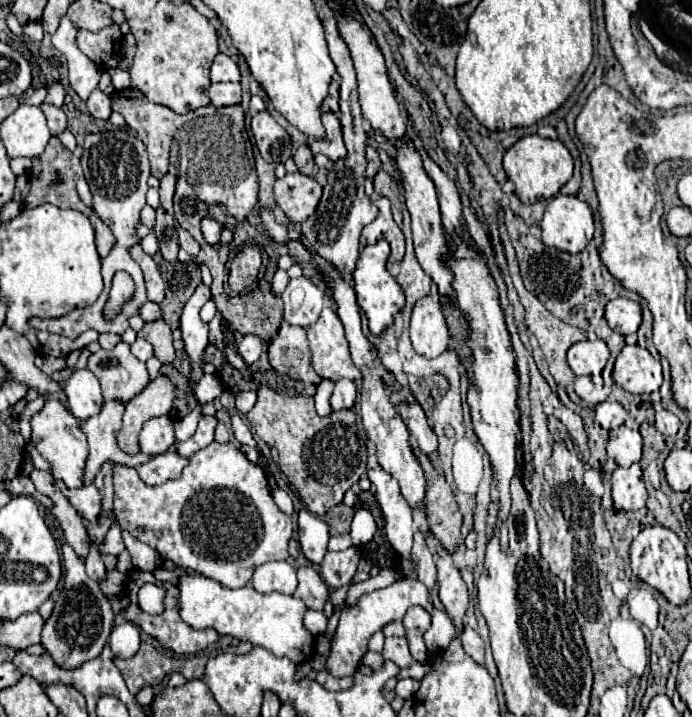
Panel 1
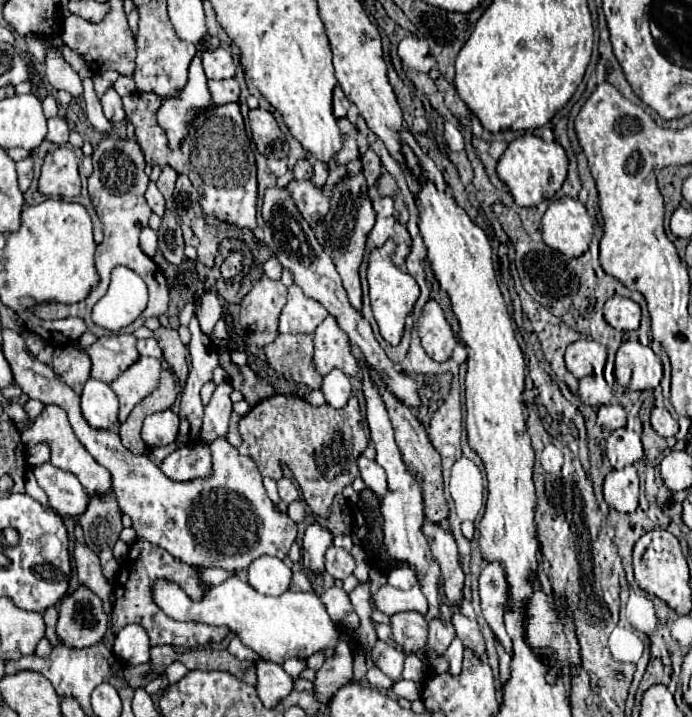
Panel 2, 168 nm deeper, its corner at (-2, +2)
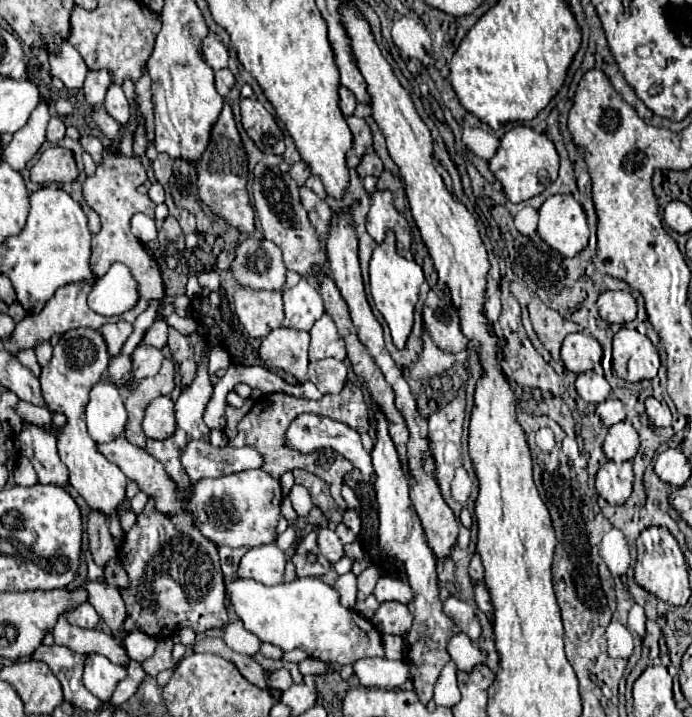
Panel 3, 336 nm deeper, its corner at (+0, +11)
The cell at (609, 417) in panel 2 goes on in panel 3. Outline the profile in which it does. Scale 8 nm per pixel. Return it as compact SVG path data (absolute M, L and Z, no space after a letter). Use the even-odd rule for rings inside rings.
M607 398L605 402L597 404L597 414L599 414L601 422L609 428L609 426L625 420L625 404L617 398Z

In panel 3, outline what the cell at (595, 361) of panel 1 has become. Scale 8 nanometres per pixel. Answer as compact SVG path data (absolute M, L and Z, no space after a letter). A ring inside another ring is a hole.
M585 332L569 334L563 340L561 360L563 360L565 368L571 370L573 374L581 374L585 370L593 370L595 364L601 362L601 356L603 356L601 344L593 336L585 334Z

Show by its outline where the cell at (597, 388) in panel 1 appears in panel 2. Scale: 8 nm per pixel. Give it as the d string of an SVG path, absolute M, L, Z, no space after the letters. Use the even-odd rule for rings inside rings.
M589 375L579 379L579 397L589 407L601 407L613 401L613 389L603 375Z

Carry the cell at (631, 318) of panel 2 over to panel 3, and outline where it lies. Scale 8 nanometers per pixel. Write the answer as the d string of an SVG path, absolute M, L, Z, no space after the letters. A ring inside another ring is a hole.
M607 290L597 300L599 314L609 324L627 324L637 316L637 302L629 292Z

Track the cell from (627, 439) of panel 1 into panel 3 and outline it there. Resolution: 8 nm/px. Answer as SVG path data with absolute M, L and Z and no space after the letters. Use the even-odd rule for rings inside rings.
M623 420L609 428L607 438L603 442L603 452L609 460L621 464L625 460L631 460L639 450L639 436L637 430L631 426L629 420Z

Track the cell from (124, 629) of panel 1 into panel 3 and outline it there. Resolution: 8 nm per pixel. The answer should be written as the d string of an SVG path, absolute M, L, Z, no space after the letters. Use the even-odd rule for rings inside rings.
M131 630L125 636L127 656L135 662L145 662L147 658L151 658L155 652L155 646L157 646L157 640L147 636L143 630Z

